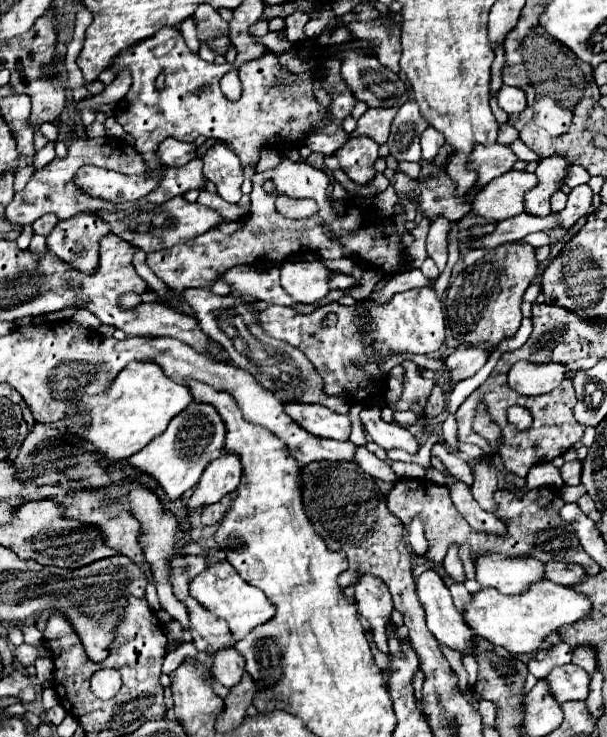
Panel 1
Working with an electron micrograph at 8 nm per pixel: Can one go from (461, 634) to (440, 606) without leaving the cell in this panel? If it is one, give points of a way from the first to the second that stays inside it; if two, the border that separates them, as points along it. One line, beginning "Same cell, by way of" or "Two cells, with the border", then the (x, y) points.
Same cell, by way of (451, 619)

